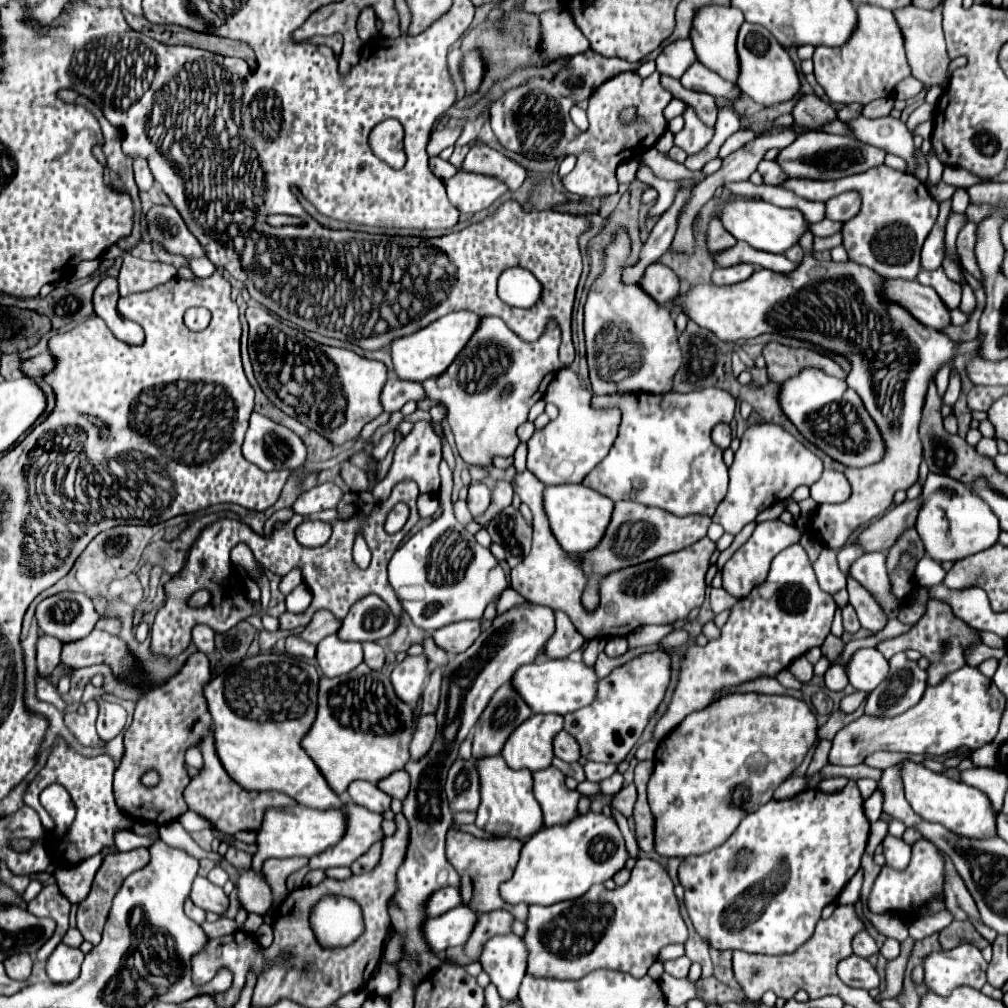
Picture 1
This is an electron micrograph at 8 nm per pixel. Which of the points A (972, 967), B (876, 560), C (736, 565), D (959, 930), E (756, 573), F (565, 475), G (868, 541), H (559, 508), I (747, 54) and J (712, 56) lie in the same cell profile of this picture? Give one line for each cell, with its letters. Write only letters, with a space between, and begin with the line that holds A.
A
B
C E
D
F
G
H
I
J

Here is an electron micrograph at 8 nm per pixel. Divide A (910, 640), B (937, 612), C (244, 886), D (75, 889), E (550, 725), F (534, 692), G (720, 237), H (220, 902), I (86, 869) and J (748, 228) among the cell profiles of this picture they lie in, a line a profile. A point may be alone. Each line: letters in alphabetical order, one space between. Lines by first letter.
A B
C
D I
E
F
G
H
J

